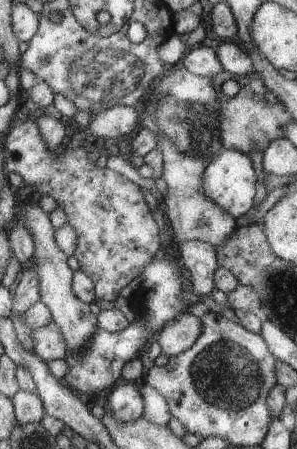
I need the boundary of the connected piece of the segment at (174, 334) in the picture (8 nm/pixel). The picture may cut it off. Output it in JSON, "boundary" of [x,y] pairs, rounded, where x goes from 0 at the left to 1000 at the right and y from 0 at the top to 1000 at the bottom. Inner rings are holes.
{"boundary":[[[613,695],[593,713],[552,724],[522,744],[522,753],[545,775],[545,786],[572,797],[633,780],[667,757],[673,744],[680,744],[673,708]]]}

